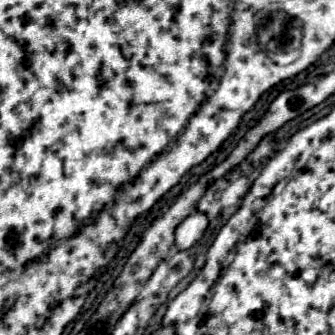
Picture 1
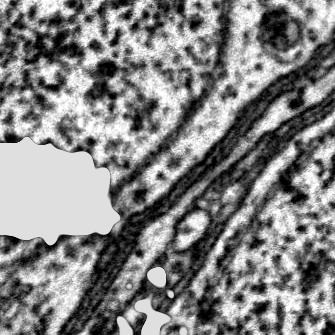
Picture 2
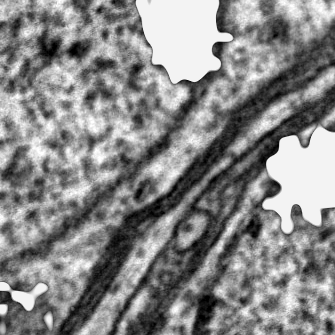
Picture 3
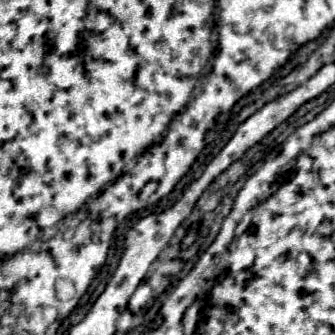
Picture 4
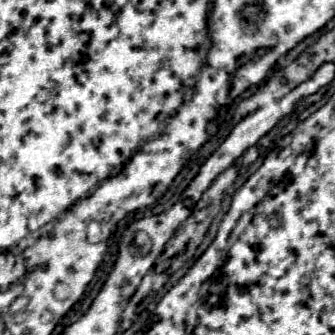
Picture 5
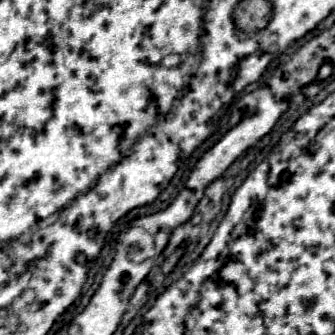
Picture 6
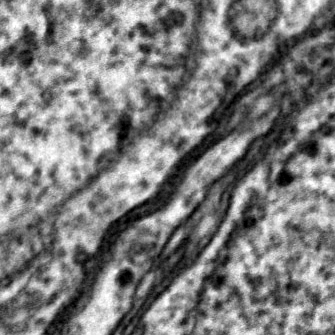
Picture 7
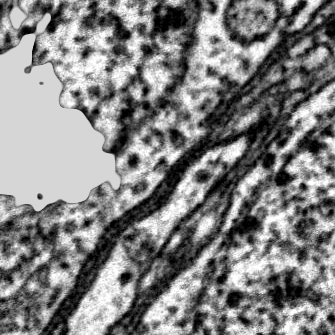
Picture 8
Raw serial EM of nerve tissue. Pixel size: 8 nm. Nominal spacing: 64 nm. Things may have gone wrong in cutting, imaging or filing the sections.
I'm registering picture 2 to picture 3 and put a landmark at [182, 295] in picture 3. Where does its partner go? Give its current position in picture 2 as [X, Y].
[182, 295]

